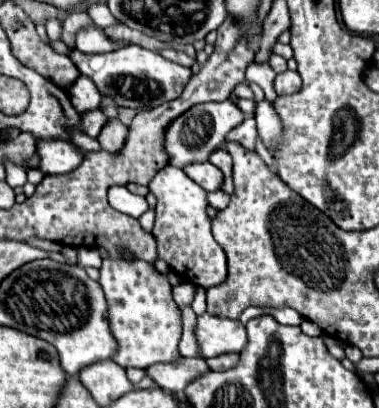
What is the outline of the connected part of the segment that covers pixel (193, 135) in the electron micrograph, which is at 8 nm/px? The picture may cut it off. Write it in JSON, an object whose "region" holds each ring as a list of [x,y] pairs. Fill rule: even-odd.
{"region":[[[221,101],[221,103],[201,103],[191,107],[187,113],[183,113],[181,117],[177,117],[165,133],[165,149],[169,153],[169,165],[175,165],[179,169],[183,169],[185,165],[191,163],[199,163],[199,161],[207,161],[207,157],[223,143],[225,135],[237,127],[239,123],[243,123],[245,115],[241,113],[241,109],[233,103],[233,101]]]}

